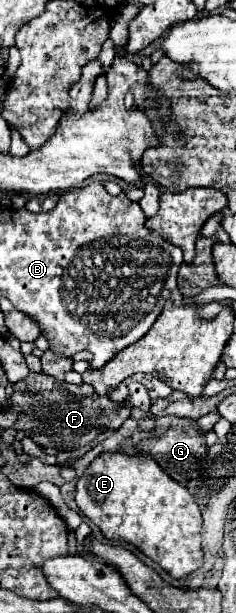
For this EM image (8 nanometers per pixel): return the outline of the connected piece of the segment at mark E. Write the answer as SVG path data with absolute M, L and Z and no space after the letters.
M101 452L87 468L85 468L85 474L77 478L77 490L75 490L75 502L79 506L79 510L93 520L93 524L97 524L101 528L101 532L105 534L107 540L123 540L123 542L129 542L133 546L137 546L145 556L149 556L153 562L157 562L163 570L167 570L173 578L181 578L181 576L189 576L191 572L195 572L201 564L203 564L203 552L201 552L201 512L199 512L199 506L195 504L195 498L193 494L177 480L173 480L155 460L153 456L149 454L135 454L135 456L129 456L125 452Z

